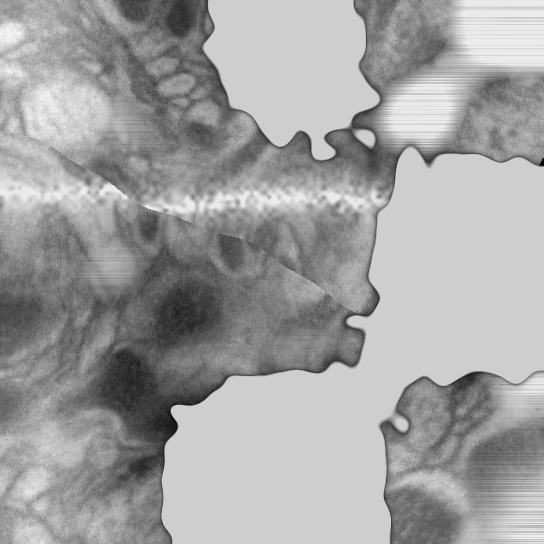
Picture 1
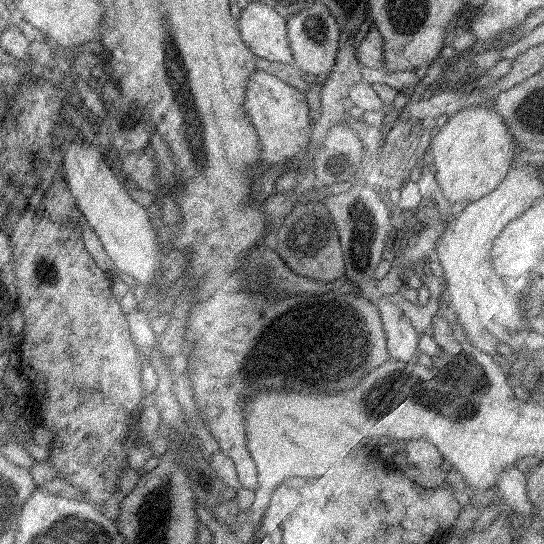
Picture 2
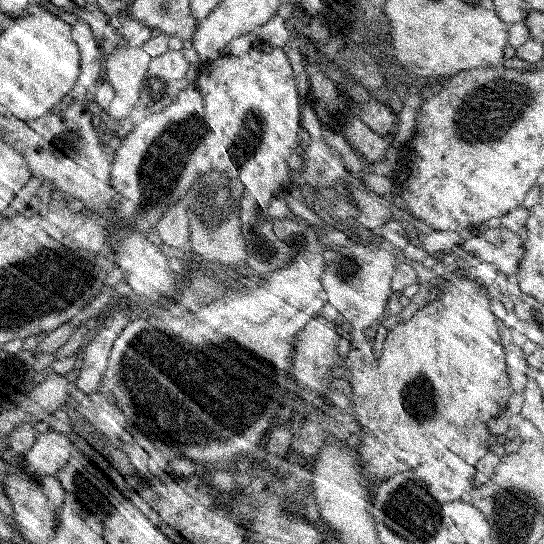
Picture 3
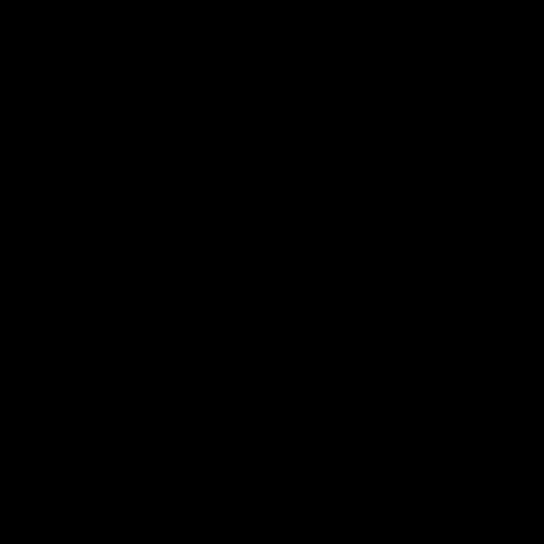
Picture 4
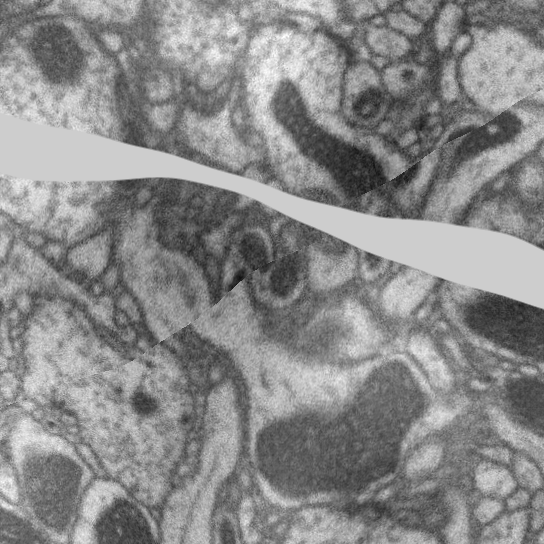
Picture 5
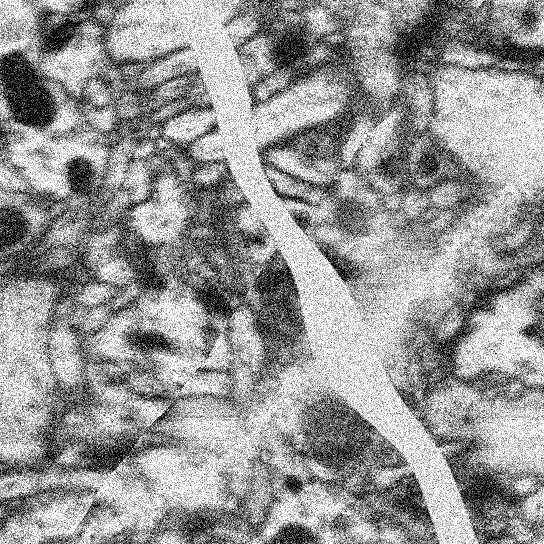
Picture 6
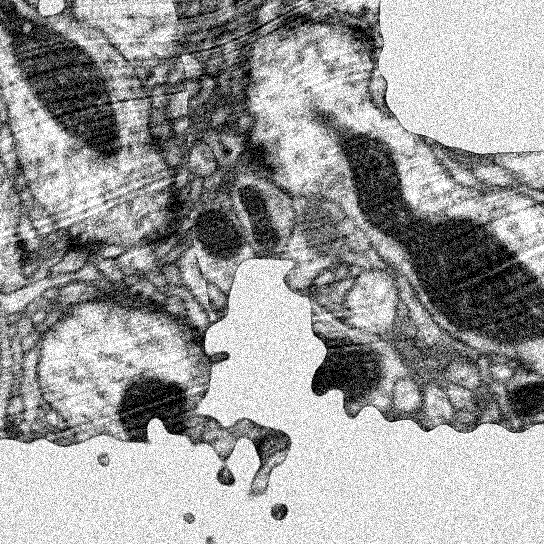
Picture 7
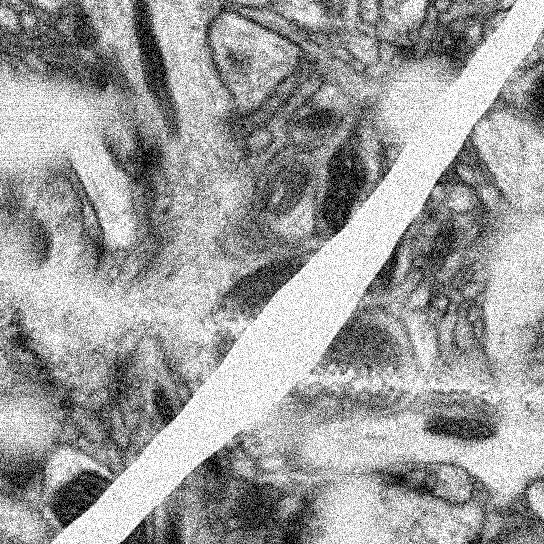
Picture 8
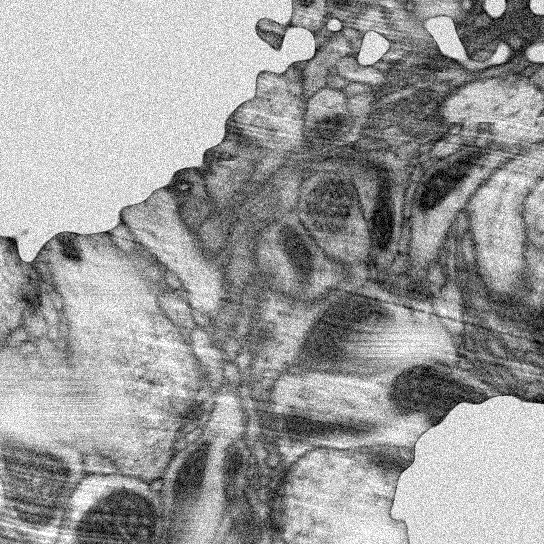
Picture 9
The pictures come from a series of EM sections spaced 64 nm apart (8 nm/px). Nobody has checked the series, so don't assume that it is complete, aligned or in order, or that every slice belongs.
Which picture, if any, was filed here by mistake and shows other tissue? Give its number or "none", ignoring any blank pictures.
6

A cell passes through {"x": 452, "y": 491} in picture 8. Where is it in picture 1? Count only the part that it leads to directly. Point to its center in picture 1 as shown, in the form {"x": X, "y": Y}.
{"x": 103, "y": 454}

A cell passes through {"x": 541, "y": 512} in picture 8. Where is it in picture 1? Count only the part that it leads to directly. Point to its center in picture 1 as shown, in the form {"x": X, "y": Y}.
{"x": 35, "y": 482}

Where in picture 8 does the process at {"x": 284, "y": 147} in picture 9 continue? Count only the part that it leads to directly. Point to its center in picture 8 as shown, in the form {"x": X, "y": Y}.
{"x": 251, "y": 54}

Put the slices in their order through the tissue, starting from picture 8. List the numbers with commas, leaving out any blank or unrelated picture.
8, 2, 9, 1, 5, 3, 7

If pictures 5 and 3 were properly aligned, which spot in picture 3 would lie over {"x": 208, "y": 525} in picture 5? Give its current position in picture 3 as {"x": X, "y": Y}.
{"x": 324, "y": 475}

